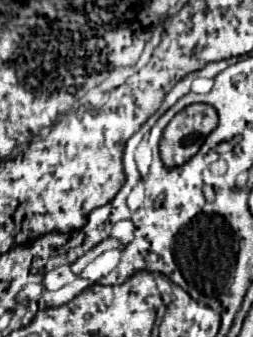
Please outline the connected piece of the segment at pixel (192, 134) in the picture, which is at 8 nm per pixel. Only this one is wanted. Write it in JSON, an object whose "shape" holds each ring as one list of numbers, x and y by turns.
{"shape":[[191,104,181,110,163,130,159,152,167,168,189,162,217,126,217,112,207,104]]}

